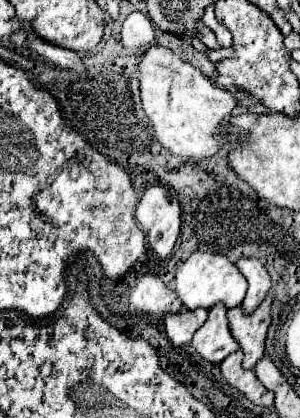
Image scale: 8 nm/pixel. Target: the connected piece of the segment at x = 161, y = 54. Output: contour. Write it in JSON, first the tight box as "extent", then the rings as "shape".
{"extent":[139,45,237,159],"shape":[[[153,45],[145,49],[139,65],[141,83],[141,103],[145,115],[155,127],[159,143],[175,155],[189,159],[213,157],[227,141],[227,129],[221,127],[237,105],[237,99],[217,87],[209,77],[205,77],[197,67],[185,63],[173,51]]]}

